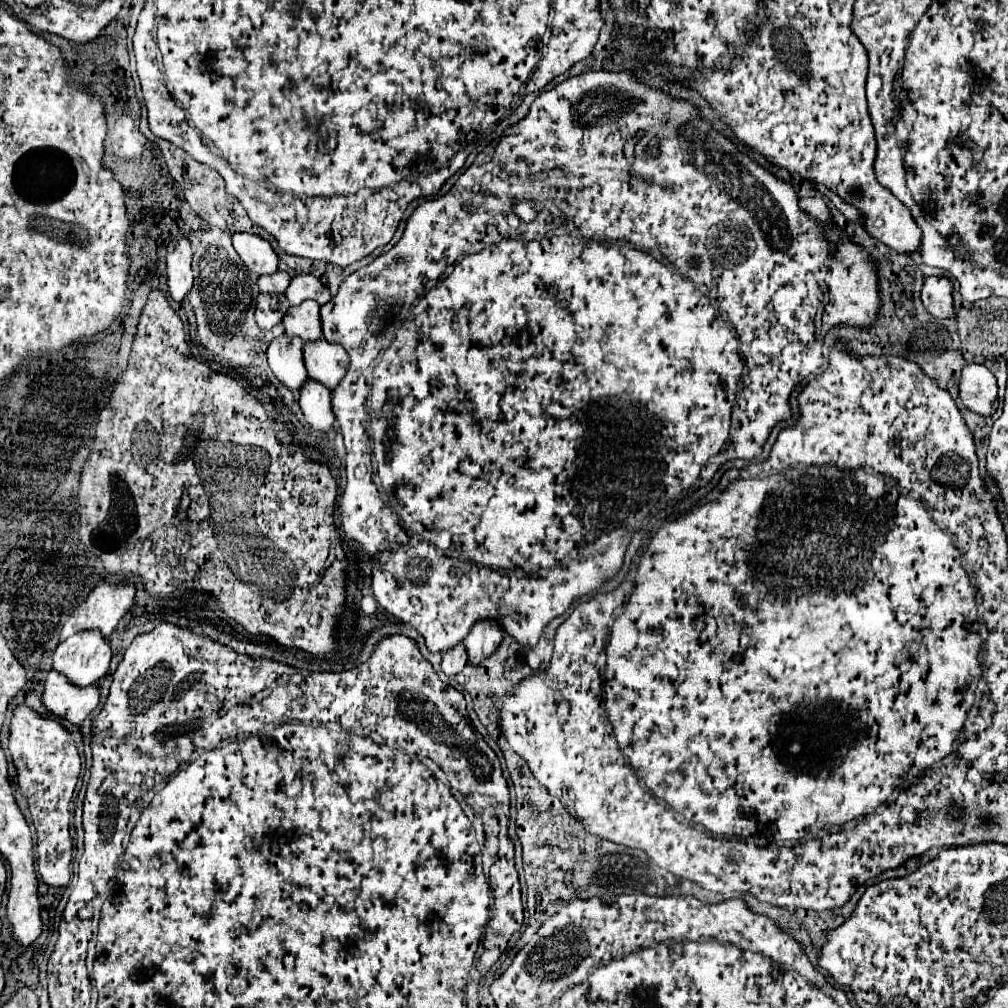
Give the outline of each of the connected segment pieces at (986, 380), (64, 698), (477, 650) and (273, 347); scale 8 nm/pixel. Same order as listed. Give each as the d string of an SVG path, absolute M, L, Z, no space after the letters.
M966 363L960 375L960 401L966 409L980 415L992 415L998 407L996 377L986 365Z
M50 671L42 695L42 703L54 715L80 725L100 703L100 687L78 687L66 675Z
M488 621L476 623L476 627L472 627L468 637L464 639L464 645L470 655L470 663L478 665L484 659L488 659L500 647L502 639L504 633L500 631L500 627L496 627L496 623L488 623Z
M286 335L274 339L268 347L268 365L272 373L294 395L298 395L308 381L302 361L302 347L304 343L300 343L300 339L288 339Z

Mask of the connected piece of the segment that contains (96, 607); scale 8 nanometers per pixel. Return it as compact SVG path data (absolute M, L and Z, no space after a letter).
M100 583L64 623L60 639L84 629L100 629L106 637L134 605L136 587L130 583Z

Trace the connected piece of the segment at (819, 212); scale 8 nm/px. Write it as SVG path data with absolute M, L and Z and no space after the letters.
M820 195L816 197L804 197L800 201L800 205L804 207L804 211L808 211L808 215L814 215L814 219L818 221L830 221L830 211L824 203L824 199Z

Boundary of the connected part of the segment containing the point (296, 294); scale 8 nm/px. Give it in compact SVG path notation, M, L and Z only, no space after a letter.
M296 275L286 291L286 299L294 307L302 305L306 299L314 299L318 305L324 305L330 301L330 291L314 275Z

